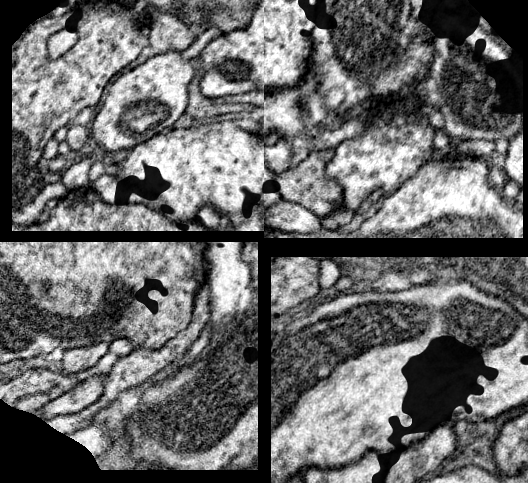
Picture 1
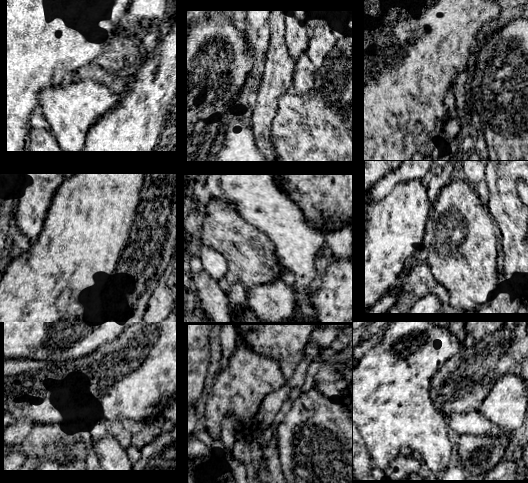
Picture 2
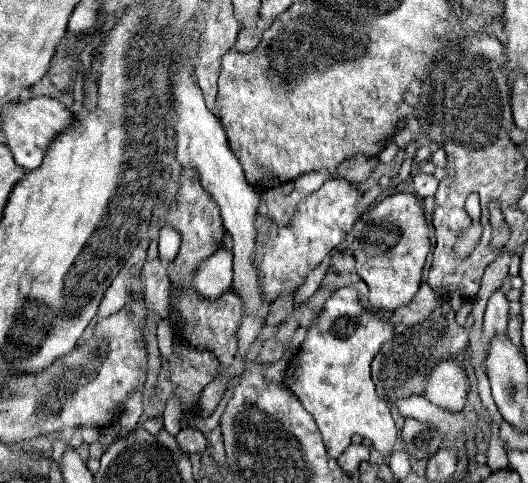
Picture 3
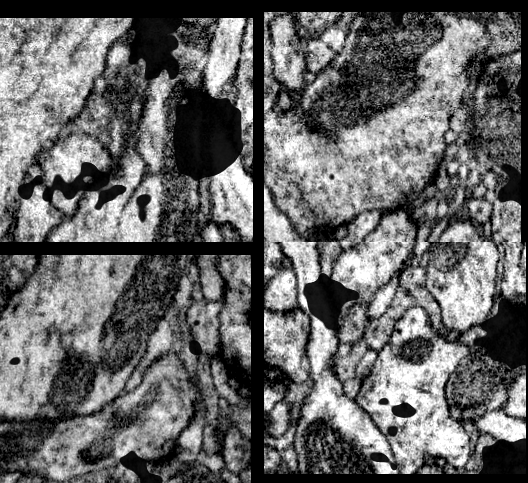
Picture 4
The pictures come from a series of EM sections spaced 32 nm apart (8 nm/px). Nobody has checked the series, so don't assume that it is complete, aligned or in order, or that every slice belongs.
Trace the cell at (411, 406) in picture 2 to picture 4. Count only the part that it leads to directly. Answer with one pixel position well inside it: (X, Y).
(406, 396)

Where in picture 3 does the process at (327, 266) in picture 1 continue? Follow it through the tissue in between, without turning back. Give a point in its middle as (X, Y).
(169, 245)

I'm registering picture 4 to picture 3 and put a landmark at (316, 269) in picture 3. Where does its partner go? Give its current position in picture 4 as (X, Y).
(385, 289)

